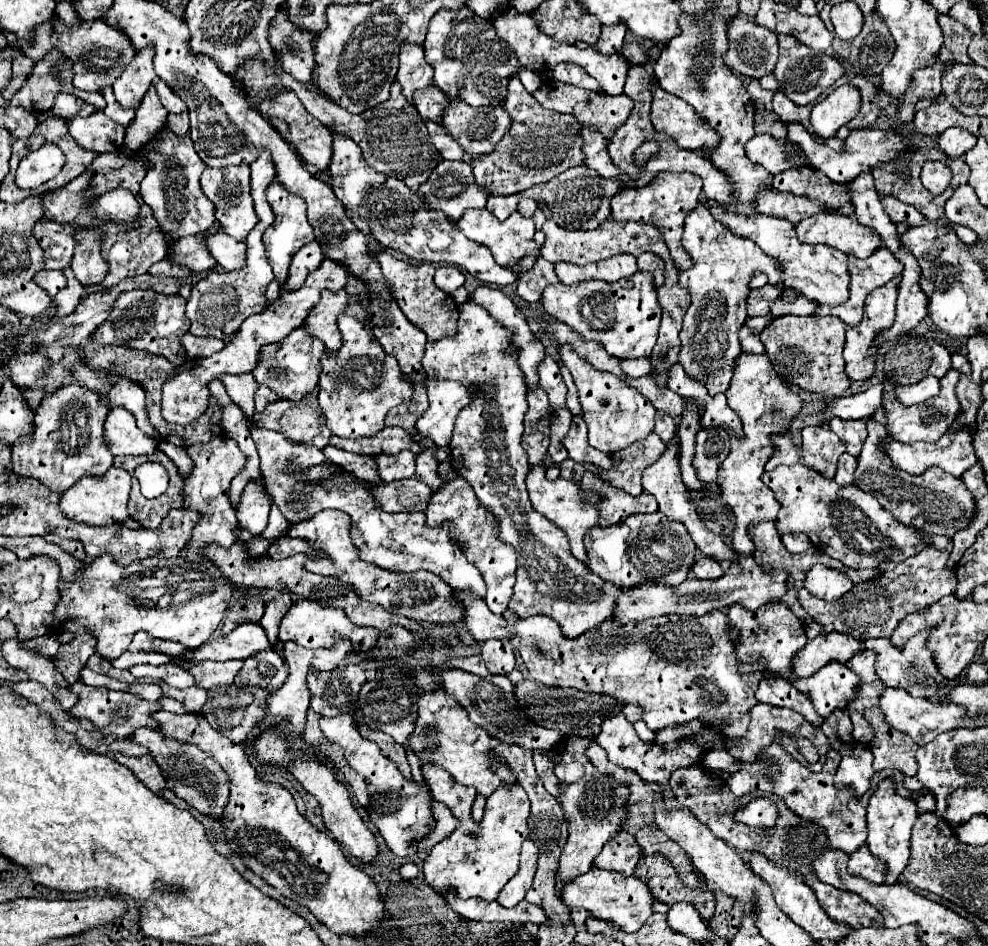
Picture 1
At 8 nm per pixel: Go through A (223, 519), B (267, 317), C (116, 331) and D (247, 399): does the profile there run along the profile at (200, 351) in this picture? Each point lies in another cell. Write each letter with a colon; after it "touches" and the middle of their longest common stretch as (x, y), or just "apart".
A: apart
B: touches (210, 355)
C: touches (183, 346)
D: apart

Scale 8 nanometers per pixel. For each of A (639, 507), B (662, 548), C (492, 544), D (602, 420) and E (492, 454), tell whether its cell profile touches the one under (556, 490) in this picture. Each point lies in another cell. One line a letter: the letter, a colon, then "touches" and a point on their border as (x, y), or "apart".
A: touches (598, 503)
B: touches (583, 542)
C: apart
D: apart
E: touches (550, 519)

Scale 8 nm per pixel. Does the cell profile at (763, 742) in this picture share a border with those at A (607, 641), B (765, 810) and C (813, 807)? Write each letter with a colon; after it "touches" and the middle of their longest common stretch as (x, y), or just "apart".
A: touches (747, 726)
B: apart
C: touches (790, 753)

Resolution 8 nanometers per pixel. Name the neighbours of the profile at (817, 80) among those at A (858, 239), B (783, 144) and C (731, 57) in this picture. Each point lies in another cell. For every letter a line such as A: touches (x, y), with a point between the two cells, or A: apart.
A: apart
B: apart
C: touches (778, 54)

